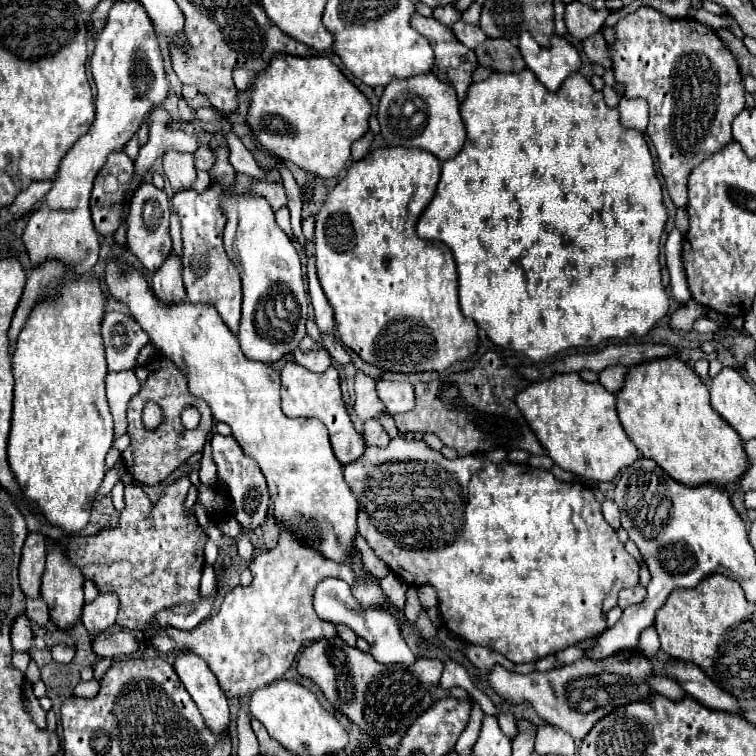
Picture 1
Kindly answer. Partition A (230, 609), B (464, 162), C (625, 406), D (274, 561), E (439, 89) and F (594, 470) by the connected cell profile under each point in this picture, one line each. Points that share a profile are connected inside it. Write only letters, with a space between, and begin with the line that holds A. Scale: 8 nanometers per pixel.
A D
B
C
E
F

